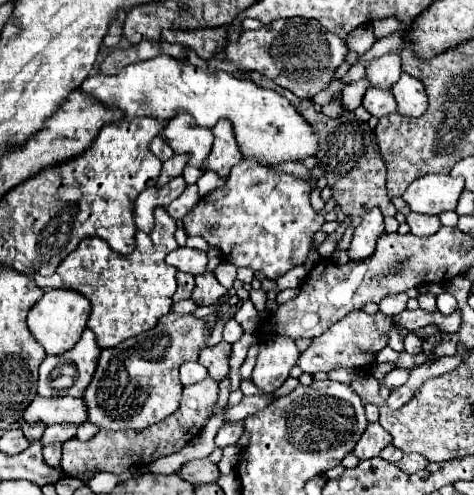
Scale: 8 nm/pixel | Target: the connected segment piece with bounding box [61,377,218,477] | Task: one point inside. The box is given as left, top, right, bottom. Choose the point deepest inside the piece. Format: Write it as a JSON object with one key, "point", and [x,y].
{"point":[113,451]}

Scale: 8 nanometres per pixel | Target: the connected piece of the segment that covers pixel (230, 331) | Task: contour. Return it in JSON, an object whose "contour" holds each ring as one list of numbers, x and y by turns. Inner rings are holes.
{"contour":[[232,319,232,321,228,321,226,325,224,325,224,341,226,343,236,343,238,339,242,337,242,327]]}

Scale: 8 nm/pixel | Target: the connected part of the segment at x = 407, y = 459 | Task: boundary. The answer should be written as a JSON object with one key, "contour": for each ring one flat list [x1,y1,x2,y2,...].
{"contour":[[410,453,410,455,404,455,398,463,396,463,404,473,416,473,420,469,424,469,428,465,428,459,418,455,418,453]]}

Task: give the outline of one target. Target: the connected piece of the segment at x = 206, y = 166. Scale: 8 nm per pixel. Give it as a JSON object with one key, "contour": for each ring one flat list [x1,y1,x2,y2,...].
{"contour":[[220,119,214,125,212,133,214,133,214,145,208,159,202,163,200,171,214,171,220,177,228,177,230,169,244,159,238,151,232,123,228,119]]}

